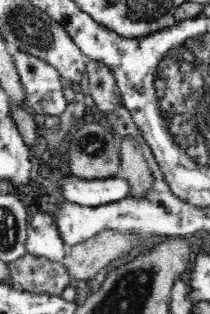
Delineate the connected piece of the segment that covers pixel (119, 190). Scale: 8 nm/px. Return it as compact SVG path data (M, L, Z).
M120 175L97 180L70 176L59 182L69 202L86 207L103 206L133 196L133 185Z

